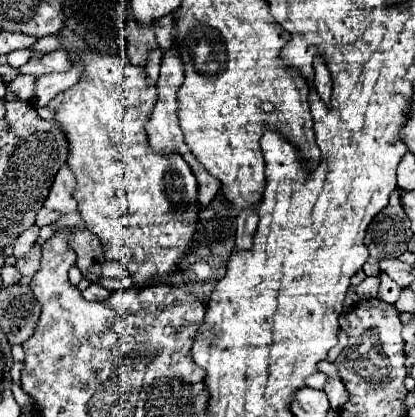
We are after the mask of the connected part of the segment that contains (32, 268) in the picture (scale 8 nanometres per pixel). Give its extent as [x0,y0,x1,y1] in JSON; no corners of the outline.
[16,245,40,275]

